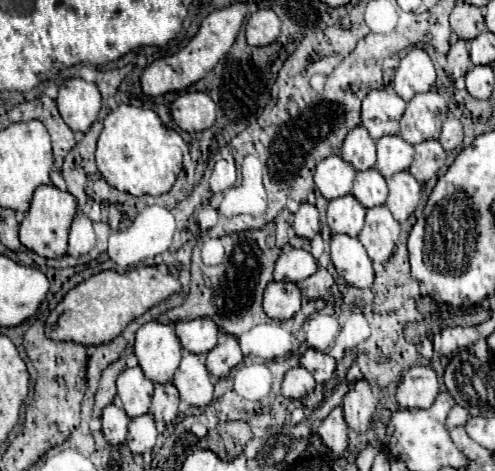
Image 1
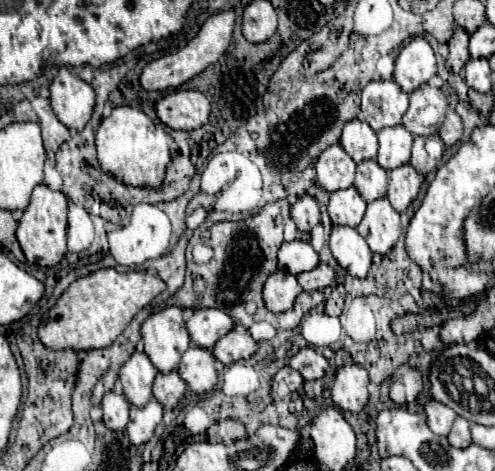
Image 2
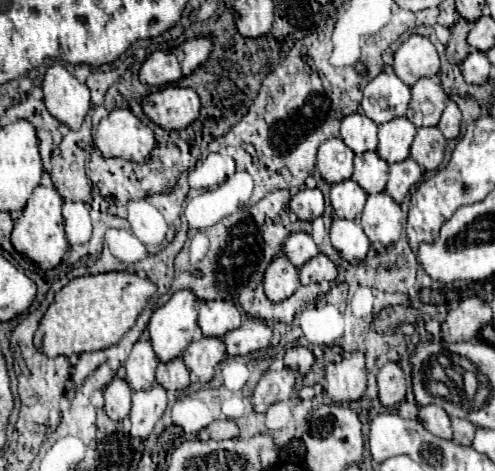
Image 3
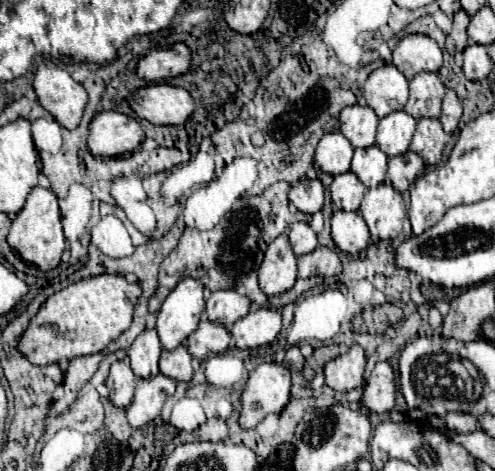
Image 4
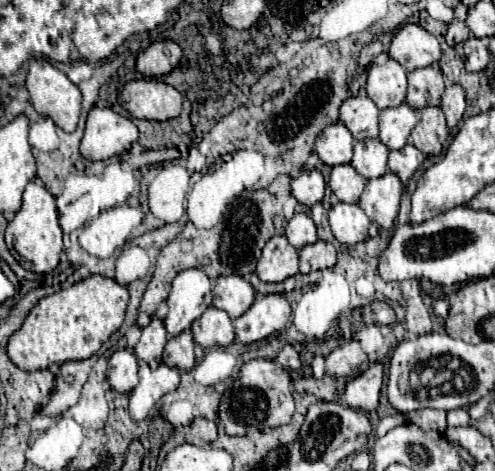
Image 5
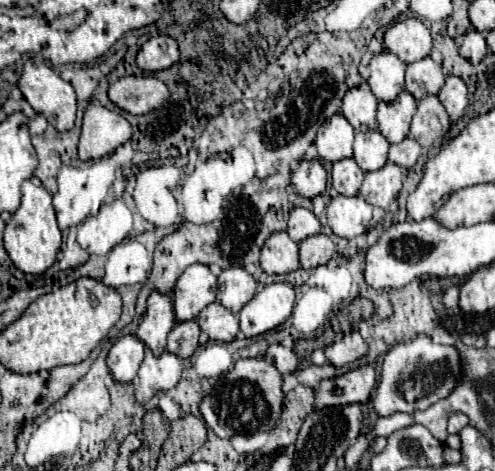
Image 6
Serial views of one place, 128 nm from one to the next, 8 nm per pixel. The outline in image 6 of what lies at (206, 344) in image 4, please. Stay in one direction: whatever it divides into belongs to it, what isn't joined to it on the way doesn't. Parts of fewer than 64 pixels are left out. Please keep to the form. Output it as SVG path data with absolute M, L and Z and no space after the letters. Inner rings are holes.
M220 302L208 304L200 314L198 314L198 324L200 328L218 342L232 342L240 330L238 316L224 308Z

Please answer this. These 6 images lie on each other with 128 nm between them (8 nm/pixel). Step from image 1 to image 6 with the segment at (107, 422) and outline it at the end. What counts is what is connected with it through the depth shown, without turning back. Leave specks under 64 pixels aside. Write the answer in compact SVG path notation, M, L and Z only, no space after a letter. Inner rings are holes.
M134 334L122 336L108 352L108 368L118 382L134 382L144 358L144 342Z

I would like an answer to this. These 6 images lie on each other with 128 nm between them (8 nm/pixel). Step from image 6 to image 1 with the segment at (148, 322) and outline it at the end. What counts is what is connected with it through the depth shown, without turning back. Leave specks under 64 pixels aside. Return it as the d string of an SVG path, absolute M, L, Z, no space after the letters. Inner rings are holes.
M140 366L126 368L118 376L118 396L122 398L124 410L128 418L142 416L150 410L154 382L144 376L144 370Z

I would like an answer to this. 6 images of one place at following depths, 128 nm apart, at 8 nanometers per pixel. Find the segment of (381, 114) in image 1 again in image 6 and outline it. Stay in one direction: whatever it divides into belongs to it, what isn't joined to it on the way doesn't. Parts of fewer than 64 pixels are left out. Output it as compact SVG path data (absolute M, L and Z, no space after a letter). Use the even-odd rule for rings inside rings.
M382 50L370 60L368 84L378 100L390 102L404 90L406 64L388 50Z

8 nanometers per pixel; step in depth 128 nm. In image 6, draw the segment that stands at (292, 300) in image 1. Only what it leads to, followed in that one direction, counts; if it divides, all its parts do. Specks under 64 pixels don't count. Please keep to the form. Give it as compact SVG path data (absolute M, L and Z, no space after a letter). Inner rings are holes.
M274 232L262 248L260 266L268 274L286 274L300 268L298 262L298 242L294 242L288 232Z

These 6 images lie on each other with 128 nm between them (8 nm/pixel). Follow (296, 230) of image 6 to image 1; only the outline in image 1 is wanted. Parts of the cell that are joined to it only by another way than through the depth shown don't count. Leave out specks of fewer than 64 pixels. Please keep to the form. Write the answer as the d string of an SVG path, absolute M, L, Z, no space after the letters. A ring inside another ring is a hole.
M286 246L282 254L276 260L274 280L288 280L288 282L300 282L308 276L312 276L318 270L318 262L308 250Z

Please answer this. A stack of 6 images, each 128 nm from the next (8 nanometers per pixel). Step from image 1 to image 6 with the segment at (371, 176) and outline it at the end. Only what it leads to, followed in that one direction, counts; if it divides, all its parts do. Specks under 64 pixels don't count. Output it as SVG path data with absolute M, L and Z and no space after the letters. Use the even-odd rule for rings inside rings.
M380 130L358 132L354 140L354 160L364 172L378 170L388 160L388 146L390 142L382 136Z

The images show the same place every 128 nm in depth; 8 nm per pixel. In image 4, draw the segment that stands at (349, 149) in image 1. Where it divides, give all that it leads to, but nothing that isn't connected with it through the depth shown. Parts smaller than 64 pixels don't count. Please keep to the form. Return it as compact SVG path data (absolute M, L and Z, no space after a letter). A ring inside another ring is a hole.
M354 104L346 106L340 112L340 130L350 140L354 148L368 148L376 144L376 128L378 128L378 116L376 112L366 104Z

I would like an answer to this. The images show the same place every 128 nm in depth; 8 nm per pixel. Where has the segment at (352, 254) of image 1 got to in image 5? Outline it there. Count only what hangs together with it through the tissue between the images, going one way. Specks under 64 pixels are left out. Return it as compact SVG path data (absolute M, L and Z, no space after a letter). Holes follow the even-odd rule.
M334 204L328 212L328 222L336 240L342 244L358 244L368 238L370 218L358 204Z

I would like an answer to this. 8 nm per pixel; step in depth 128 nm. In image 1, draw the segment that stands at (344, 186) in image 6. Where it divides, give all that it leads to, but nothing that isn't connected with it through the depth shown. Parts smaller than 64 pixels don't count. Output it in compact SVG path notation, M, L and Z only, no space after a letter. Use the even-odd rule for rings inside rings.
M340 196L328 204L328 226L332 234L358 236L364 226L366 208L352 196Z

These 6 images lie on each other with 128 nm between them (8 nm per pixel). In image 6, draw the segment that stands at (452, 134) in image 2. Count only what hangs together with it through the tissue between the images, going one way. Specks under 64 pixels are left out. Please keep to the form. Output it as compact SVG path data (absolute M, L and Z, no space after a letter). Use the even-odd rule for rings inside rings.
M446 76L446 84L440 88L438 98L444 104L446 112L450 114L450 120L456 122L462 116L464 108L468 106L466 84L458 76Z

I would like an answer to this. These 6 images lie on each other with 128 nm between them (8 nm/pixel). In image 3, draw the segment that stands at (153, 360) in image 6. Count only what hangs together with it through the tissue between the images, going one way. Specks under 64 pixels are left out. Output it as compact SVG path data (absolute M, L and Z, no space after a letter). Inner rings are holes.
M158 382L152 384L148 390L136 390L132 394L132 410L130 410L130 436L132 438L146 438L160 416L166 410L168 392Z

